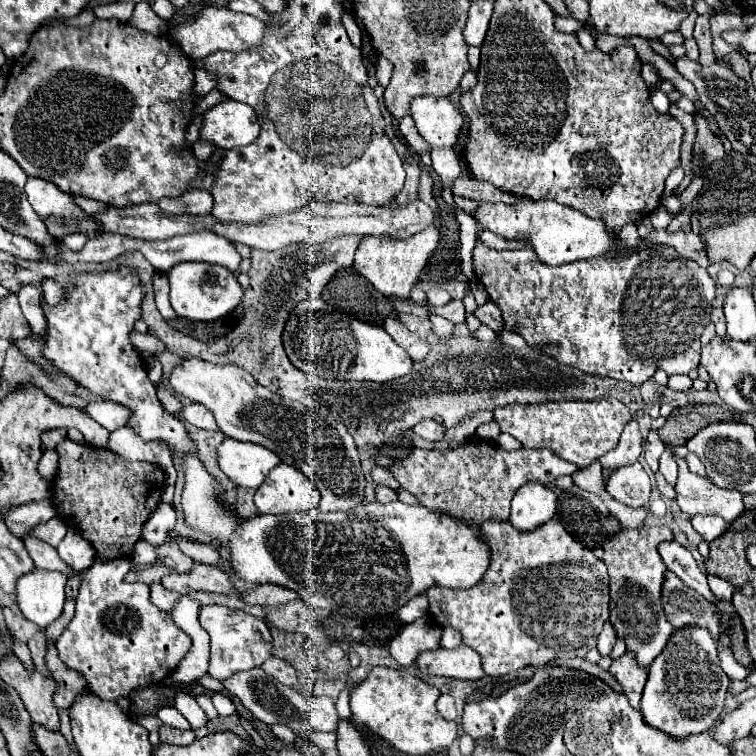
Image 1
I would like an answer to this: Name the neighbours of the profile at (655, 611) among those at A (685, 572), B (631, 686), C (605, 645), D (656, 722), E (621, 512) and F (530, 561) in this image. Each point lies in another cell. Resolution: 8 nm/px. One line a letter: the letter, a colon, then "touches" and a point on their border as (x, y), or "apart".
A: touches (660, 553)
B: touches (636, 661)
C: touches (613, 629)
D: touches (663, 650)
E: touches (633, 527)
F: touches (608, 588)

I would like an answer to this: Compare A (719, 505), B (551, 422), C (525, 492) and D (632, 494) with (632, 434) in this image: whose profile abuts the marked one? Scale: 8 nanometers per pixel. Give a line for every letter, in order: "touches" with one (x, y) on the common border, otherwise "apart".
A: apart
B: touches (618, 439)
C: apart
D: touches (625, 464)

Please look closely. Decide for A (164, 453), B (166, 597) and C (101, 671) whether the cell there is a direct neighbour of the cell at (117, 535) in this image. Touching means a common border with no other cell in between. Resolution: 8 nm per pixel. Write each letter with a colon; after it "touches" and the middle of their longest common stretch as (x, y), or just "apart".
A: touches (140, 461)
B: apart
C: touches (112, 559)

